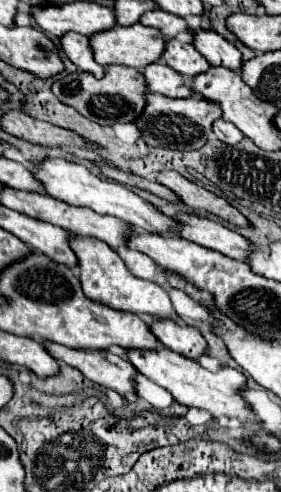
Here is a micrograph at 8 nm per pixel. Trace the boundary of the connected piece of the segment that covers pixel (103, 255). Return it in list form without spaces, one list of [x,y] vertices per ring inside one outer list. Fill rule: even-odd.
[[[73,236],[69,240],[69,246],[77,256],[77,268],[81,272],[79,278],[83,278],[83,292],[87,298],[93,298],[95,302],[105,302],[117,310],[125,310],[133,314],[149,314],[159,318],[175,316],[169,294],[159,284],[133,276],[125,266],[125,262],[119,258],[119,254],[113,248],[109,248],[105,242],[89,236],[87,238]]]

